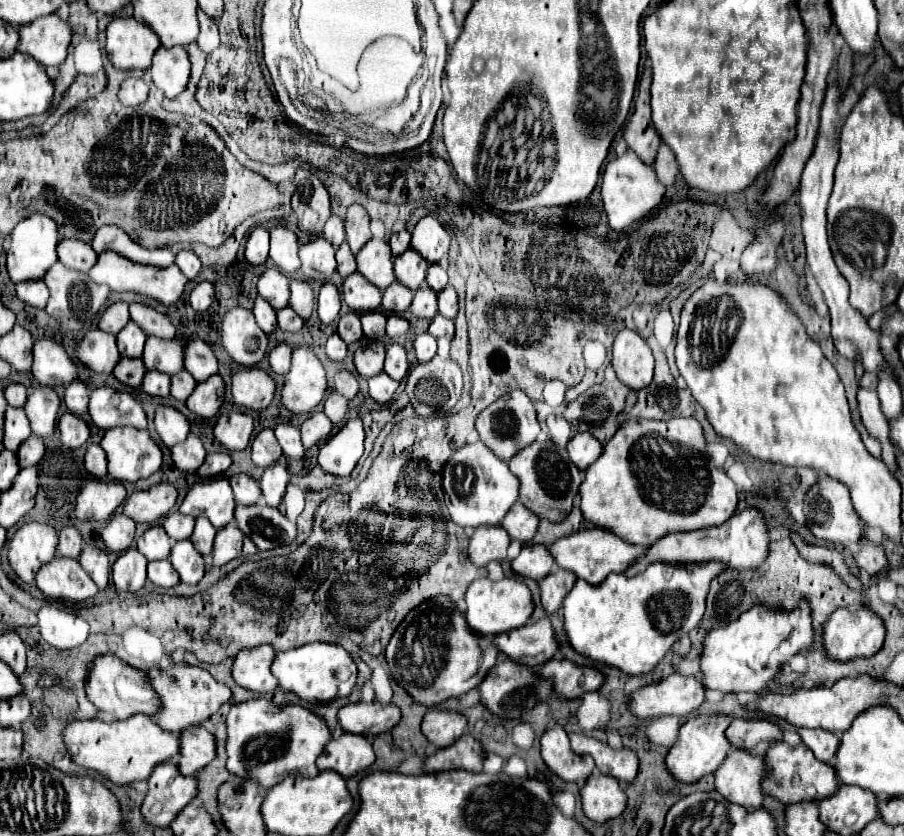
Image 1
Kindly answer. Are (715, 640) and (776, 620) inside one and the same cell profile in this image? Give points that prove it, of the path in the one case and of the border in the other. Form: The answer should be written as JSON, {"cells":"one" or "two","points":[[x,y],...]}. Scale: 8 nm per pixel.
{"cells":"one","points":[[744,629]]}

